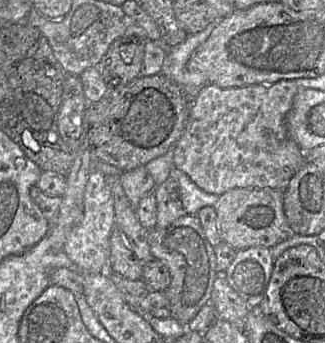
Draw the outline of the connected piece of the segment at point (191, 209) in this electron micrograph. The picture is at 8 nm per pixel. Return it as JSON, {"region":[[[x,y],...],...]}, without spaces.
{"region":[[[172,168],[169,177],[179,184],[183,210],[187,215],[196,215],[204,207],[214,207],[219,199],[220,195],[204,192],[177,168]]]}

